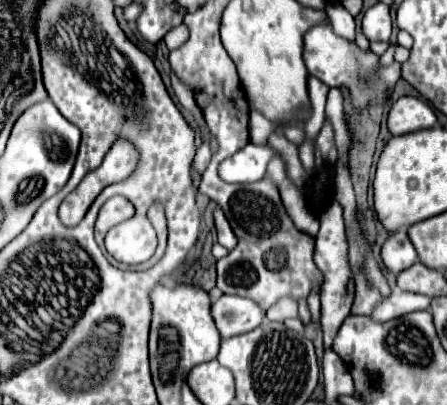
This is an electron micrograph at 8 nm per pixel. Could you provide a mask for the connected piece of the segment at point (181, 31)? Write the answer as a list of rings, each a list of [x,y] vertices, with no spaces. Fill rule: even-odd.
[[[182,23],[182,25],[178,25],[176,29],[172,29],[170,35],[164,37],[164,43],[168,45],[170,51],[174,51],[174,49],[178,49],[178,47],[188,39],[188,35],[190,35],[190,31],[188,31],[188,27]]]

